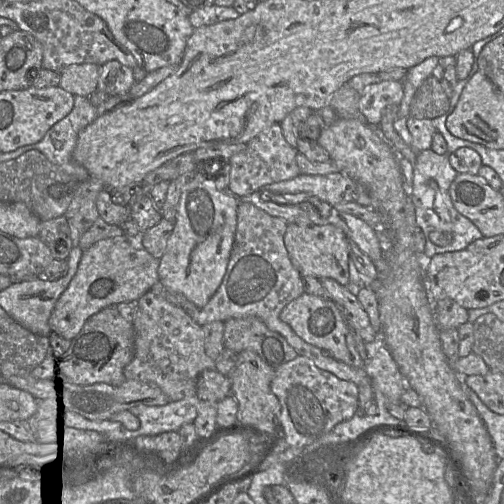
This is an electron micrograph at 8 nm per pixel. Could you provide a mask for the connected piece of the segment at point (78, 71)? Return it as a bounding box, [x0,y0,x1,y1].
[59,64,99,97]

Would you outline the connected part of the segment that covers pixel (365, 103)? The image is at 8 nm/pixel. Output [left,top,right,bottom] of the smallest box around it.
[358,80,403,127]

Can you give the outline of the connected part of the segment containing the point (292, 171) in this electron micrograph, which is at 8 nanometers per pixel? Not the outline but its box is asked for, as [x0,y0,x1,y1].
[228,123,300,198]

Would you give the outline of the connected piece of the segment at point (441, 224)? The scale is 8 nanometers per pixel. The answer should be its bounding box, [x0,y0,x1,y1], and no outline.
[421,196,484,261]

